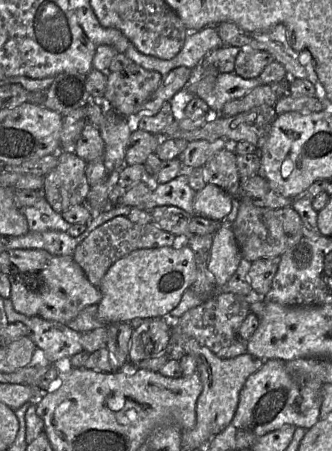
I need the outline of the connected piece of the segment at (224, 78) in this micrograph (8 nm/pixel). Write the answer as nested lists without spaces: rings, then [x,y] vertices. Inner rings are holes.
[[[219,73],[212,91],[200,98],[207,102],[213,112],[219,113],[226,103],[247,95],[260,85],[258,77],[245,79],[236,73]]]

